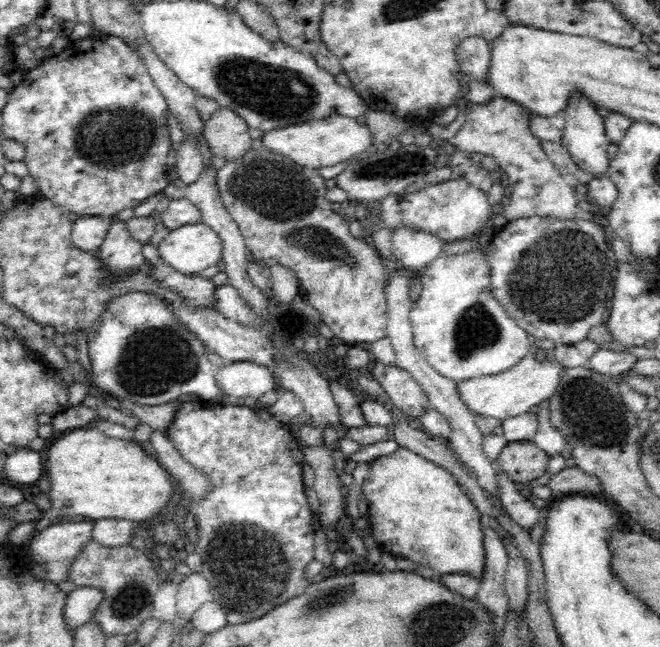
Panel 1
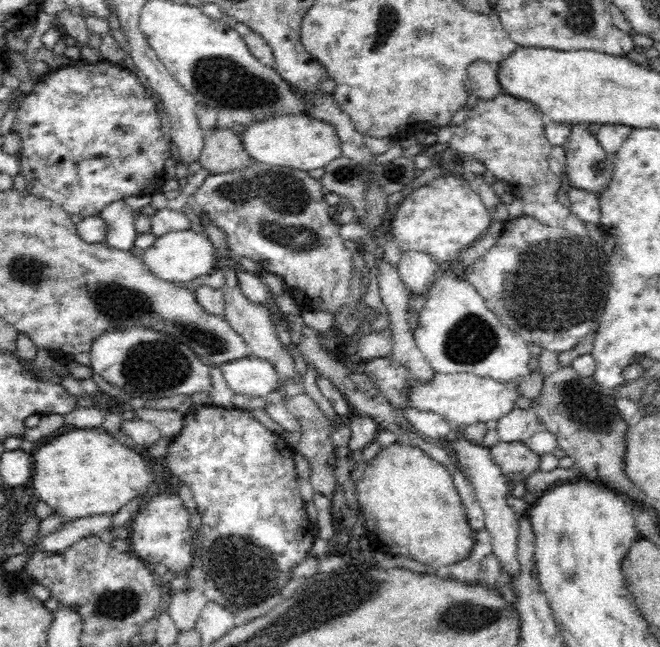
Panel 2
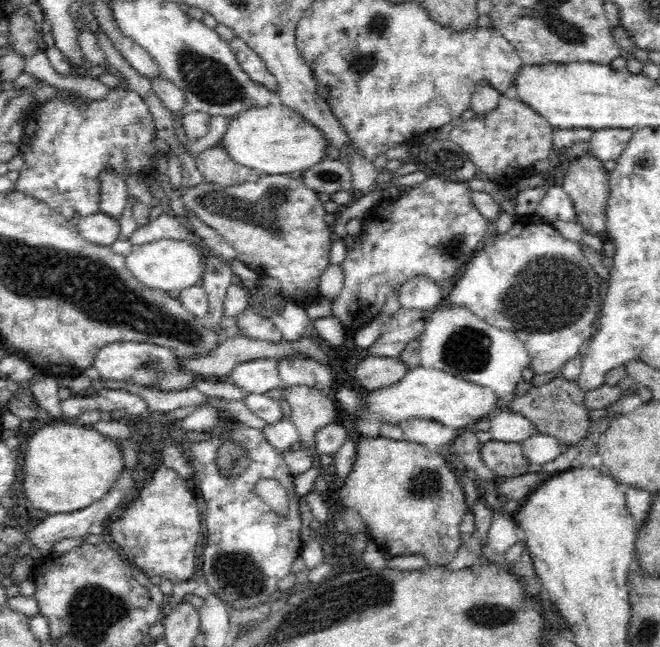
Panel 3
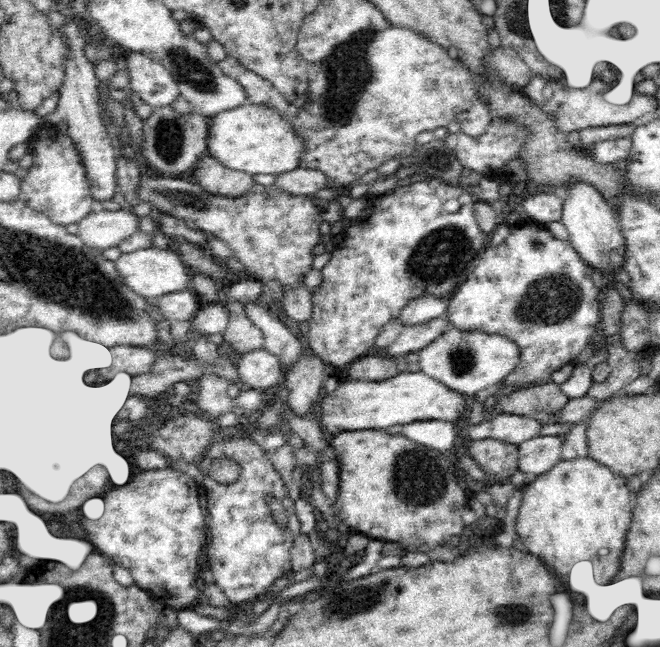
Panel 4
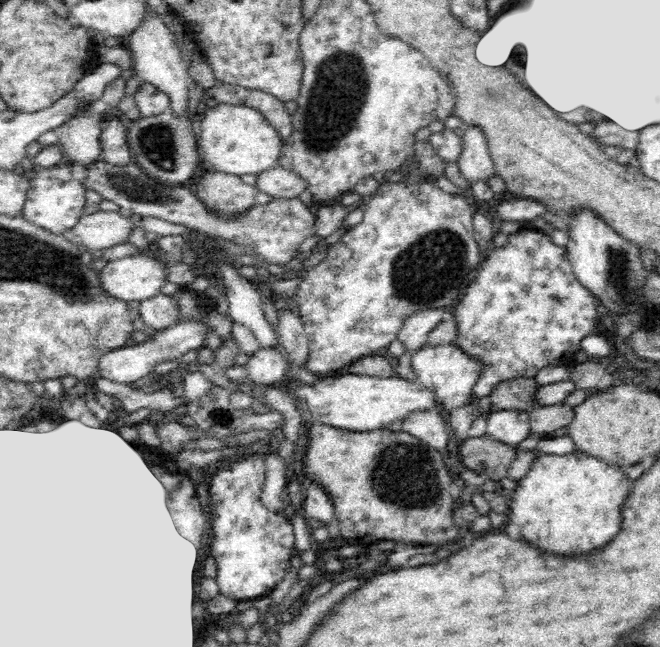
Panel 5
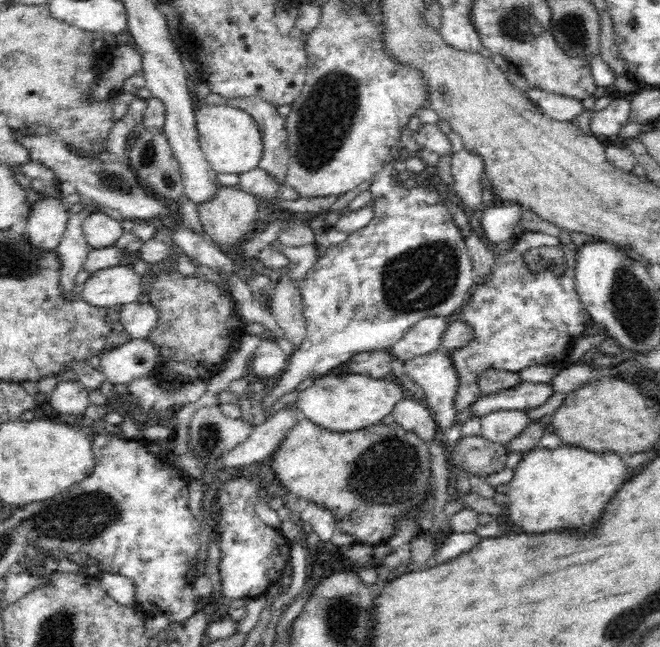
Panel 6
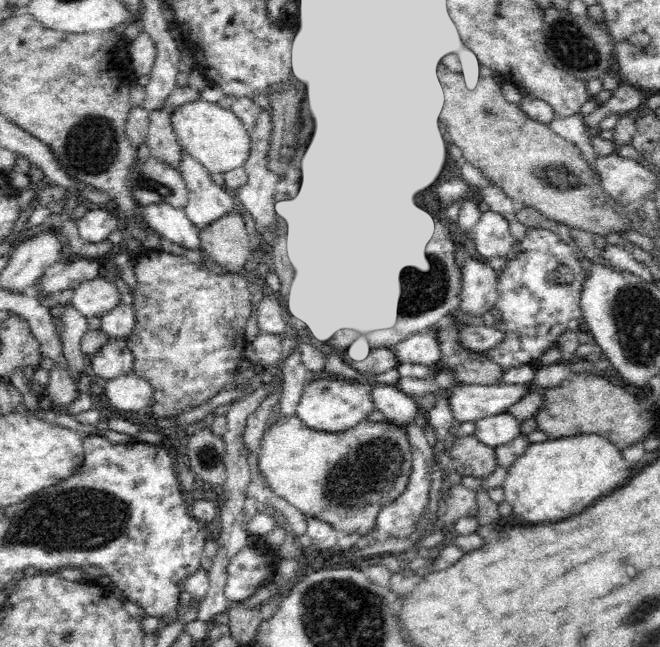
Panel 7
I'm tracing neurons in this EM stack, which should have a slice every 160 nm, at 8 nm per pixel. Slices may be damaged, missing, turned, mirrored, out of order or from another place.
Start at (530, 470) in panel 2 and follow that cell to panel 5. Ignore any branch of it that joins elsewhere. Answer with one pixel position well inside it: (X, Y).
(492, 458)

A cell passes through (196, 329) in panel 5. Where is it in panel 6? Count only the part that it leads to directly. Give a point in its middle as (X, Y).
(137, 359)

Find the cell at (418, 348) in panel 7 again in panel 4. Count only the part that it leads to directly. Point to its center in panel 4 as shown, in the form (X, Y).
(426, 308)

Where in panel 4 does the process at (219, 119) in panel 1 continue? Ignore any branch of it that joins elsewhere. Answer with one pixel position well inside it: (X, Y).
(214, 179)

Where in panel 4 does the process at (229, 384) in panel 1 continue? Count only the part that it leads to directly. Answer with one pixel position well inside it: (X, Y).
(259, 369)

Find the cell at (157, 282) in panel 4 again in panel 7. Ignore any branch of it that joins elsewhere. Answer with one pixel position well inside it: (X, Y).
(93, 299)

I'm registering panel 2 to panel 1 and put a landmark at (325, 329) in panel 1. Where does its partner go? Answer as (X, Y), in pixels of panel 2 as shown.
(325, 329)

